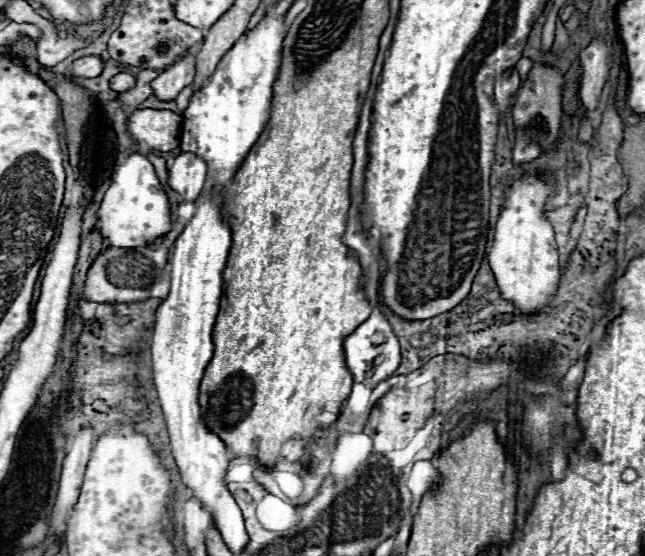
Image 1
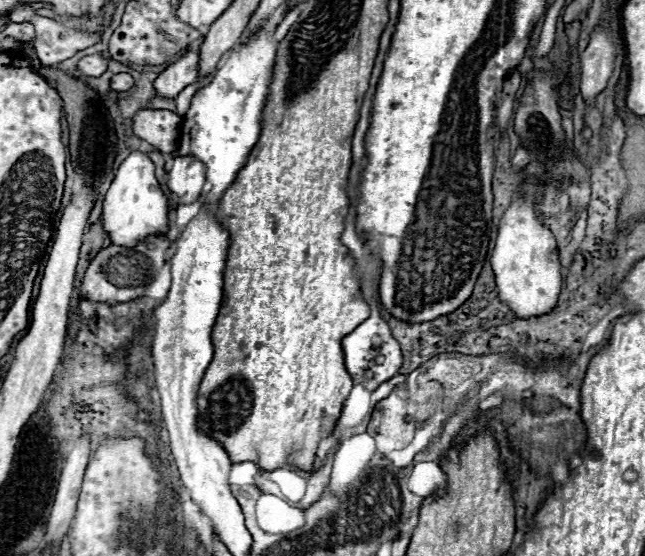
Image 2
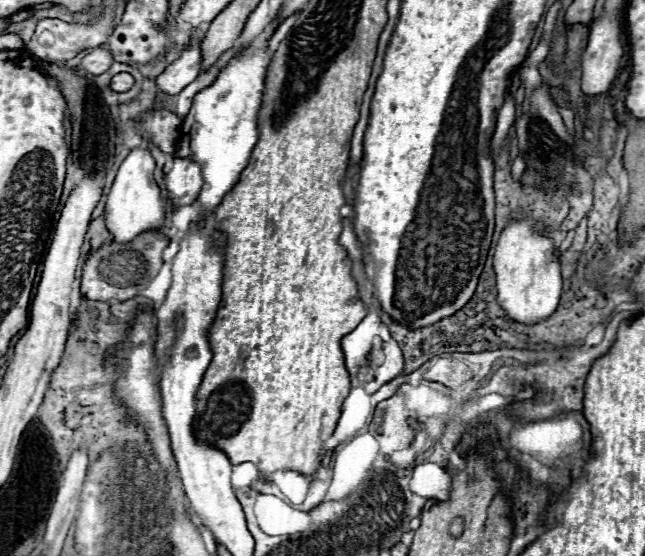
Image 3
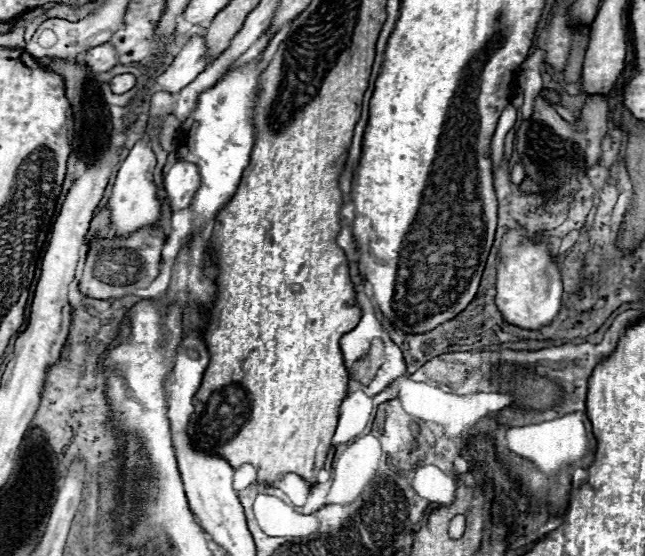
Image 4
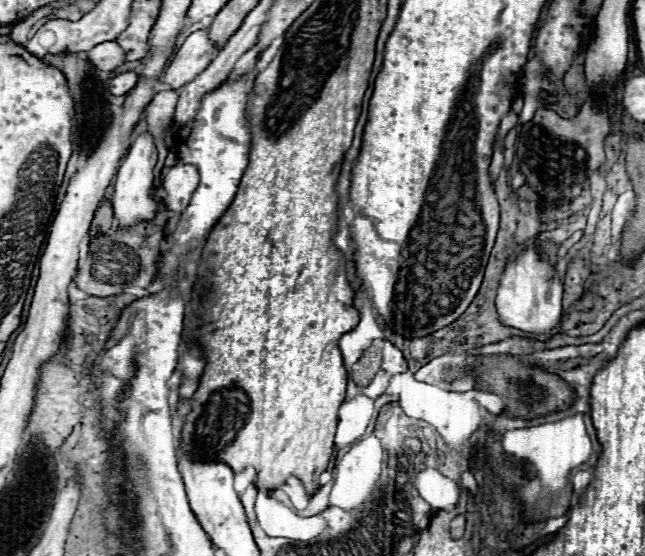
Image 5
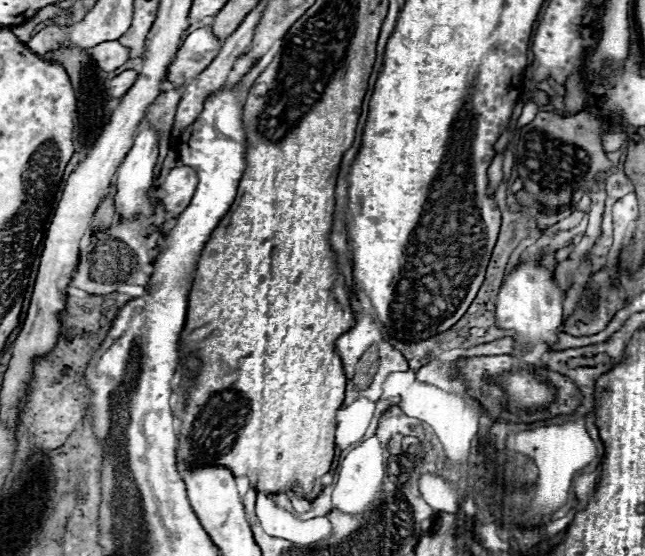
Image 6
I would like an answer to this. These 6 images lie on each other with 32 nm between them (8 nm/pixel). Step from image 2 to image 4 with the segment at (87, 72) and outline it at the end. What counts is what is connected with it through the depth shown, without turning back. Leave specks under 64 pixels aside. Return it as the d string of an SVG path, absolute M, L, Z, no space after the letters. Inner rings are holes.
M102 44L102 46L96 46L92 48L86 58L84 58L84 64L90 72L94 74L100 74L100 72L108 72L114 64L118 64L118 54L114 52L114 48L110 44Z

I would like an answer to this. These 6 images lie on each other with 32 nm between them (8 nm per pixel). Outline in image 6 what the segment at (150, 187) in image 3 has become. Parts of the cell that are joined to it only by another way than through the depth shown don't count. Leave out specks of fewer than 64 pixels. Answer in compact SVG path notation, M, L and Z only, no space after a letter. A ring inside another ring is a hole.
M148 126L144 128L136 140L134 146L130 148L130 152L126 154L124 162L120 164L118 172L116 172L116 194L114 194L114 206L116 206L116 214L120 220L132 220L134 216L152 216L154 212L154 204L148 198L148 190L152 186L154 180L154 164L158 158L158 136L156 132Z

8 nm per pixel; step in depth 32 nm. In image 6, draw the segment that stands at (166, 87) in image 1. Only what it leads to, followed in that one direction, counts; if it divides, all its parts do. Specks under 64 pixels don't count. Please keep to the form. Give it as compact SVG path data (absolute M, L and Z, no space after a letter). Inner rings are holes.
M204 26L188 34L168 68L166 82L180 88L182 84L194 80L216 58L220 46L222 42L212 34L212 26Z

